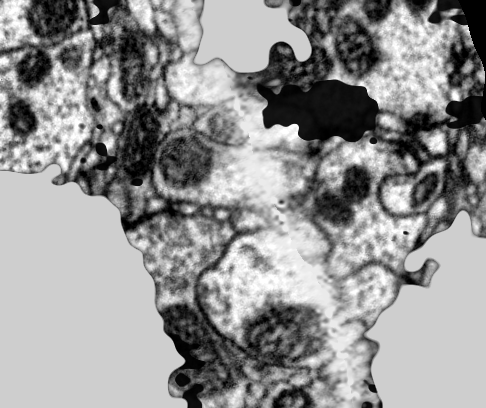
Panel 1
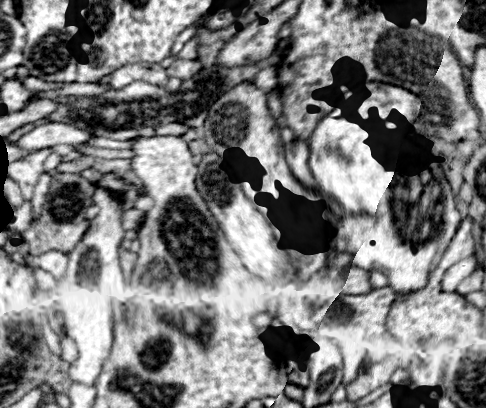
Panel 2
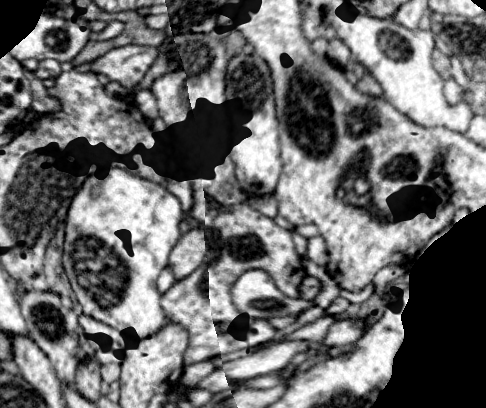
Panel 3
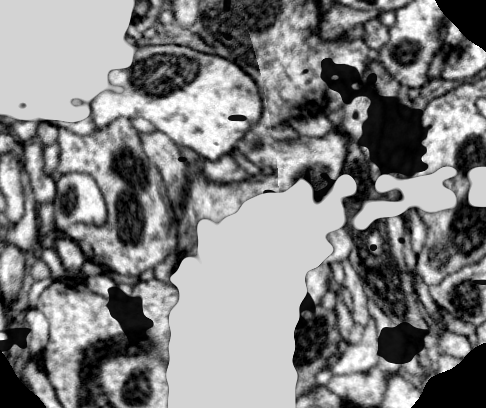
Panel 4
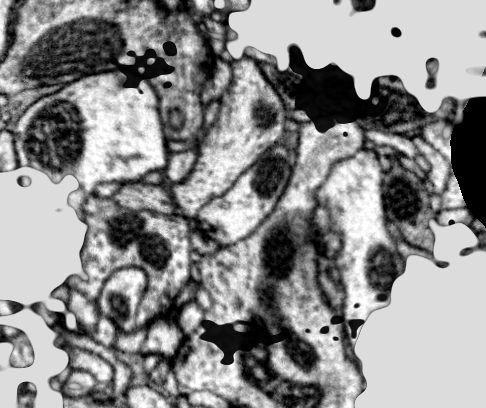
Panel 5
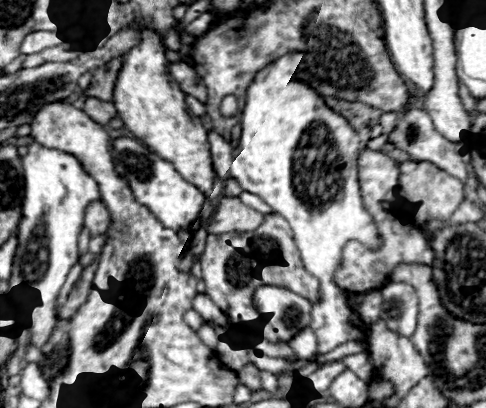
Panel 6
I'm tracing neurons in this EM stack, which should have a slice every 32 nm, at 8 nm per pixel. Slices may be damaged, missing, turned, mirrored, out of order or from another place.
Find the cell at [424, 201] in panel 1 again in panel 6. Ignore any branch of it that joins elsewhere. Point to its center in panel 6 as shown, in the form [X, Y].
[284, 311]

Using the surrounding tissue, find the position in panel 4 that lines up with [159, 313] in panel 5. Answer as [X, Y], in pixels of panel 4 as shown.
[88, 249]

